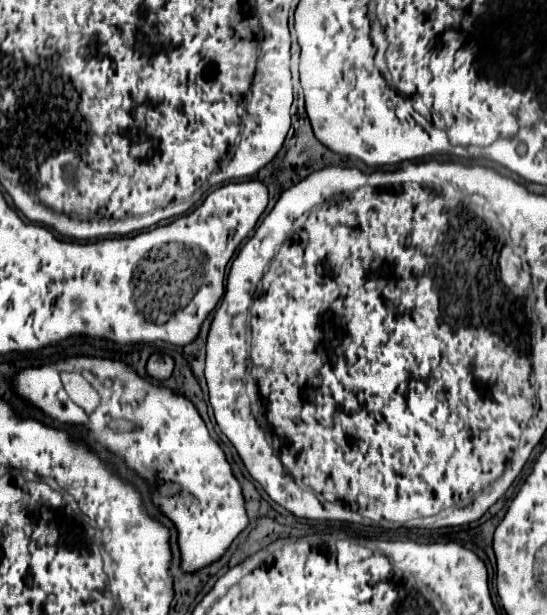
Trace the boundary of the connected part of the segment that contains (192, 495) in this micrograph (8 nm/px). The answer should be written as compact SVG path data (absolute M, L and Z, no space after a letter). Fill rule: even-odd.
M71 356L57 362L49 362L39 368L25 368L15 374L11 388L21 400L31 404L33 408L39 408L47 418L57 420L61 424L83 426L95 442L103 444L107 452L121 458L129 470L133 470L139 478L143 478L149 484L153 494L151 496L153 506L165 518L169 518L177 530L179 566L183 572L195 574L211 566L213 562L221 560L231 542L249 526L243 490L239 480L233 476L231 464L227 462L221 446L209 436L209 430L203 418L199 416L195 404L183 394L177 394L175 390L165 386L151 384L151 380L139 376L131 364L99 356ZM61 372L79 372L85 376L89 384L93 384L93 388L101 396L101 404L97 406L97 410L87 414L67 396L59 378Z

